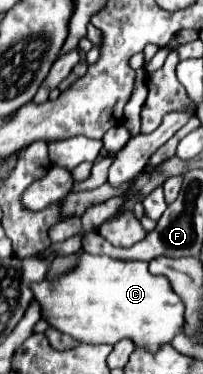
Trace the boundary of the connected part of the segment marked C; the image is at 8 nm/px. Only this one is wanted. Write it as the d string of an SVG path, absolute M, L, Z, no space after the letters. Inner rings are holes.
M79 253L77 263L65 275L49 281L43 279L39 283L31 283L33 299L41 307L41 319L49 323L49 327L71 335L81 343L109 343L115 345L123 337L135 341L137 347L157 349L163 343L169 343L183 325L183 303L177 293L171 289L169 281L159 275L151 275L145 261L119 261L107 255L91 255Z

